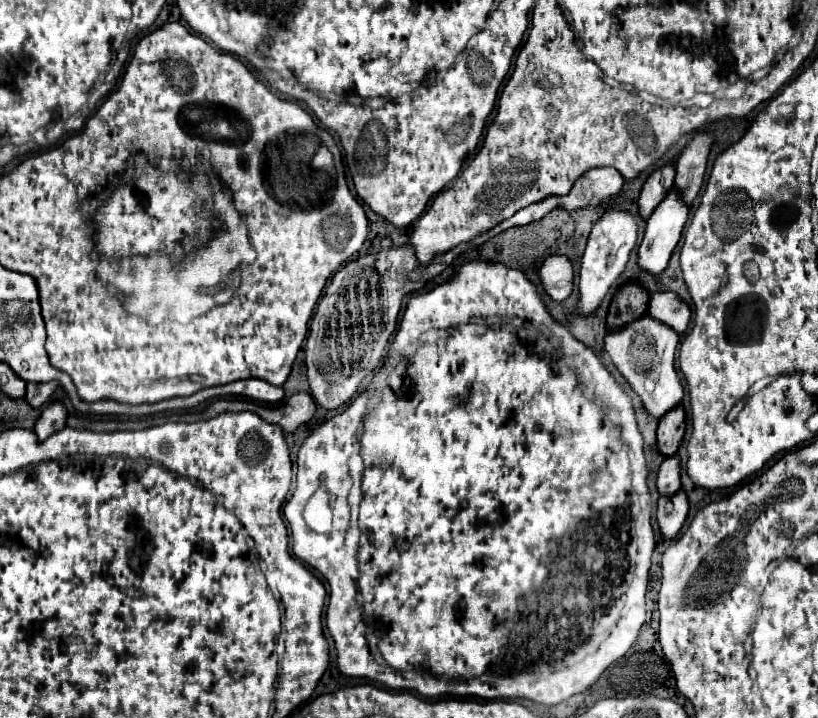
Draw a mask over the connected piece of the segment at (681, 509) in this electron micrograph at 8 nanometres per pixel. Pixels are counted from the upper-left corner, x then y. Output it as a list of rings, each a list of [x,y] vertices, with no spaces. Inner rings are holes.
[[[679,490],[675,496],[661,496],[657,502],[657,524],[659,524],[659,532],[663,540],[671,540],[677,536],[677,532],[681,530],[685,518],[687,518],[687,496],[683,490]],[[671,502],[673,504],[673,512],[667,516],[665,514],[665,504]]]

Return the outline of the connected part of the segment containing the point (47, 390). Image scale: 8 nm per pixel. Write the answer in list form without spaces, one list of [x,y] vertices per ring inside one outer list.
[[[57,382],[29,384],[29,386],[27,386],[27,394],[25,394],[25,402],[27,402],[31,408],[41,408],[55,390],[57,390]]]

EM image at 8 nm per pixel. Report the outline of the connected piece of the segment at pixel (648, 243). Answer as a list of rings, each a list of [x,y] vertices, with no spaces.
[[[671,190],[657,208],[659,210],[655,210],[647,220],[645,236],[637,250],[639,270],[651,276],[659,276],[667,268],[689,214],[689,206],[681,202],[675,190]]]

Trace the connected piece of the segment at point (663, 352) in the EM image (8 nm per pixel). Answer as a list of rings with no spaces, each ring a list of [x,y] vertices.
[[[649,316],[627,324],[627,328],[607,334],[605,338],[605,352],[613,360],[615,368],[623,374],[623,378],[631,384],[633,392],[639,394],[643,408],[653,416],[661,418],[669,410],[681,406],[683,400],[683,386],[675,372],[675,348],[679,344],[679,336],[665,326],[663,322],[655,322]]]

